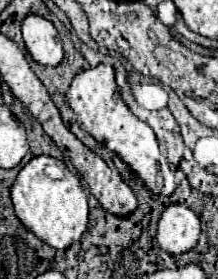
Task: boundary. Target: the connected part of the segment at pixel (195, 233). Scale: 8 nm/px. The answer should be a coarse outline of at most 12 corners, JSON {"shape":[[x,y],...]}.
{"shape":[[172,204],[158,222],[158,246],[184,254],[198,244],[200,218]]}

